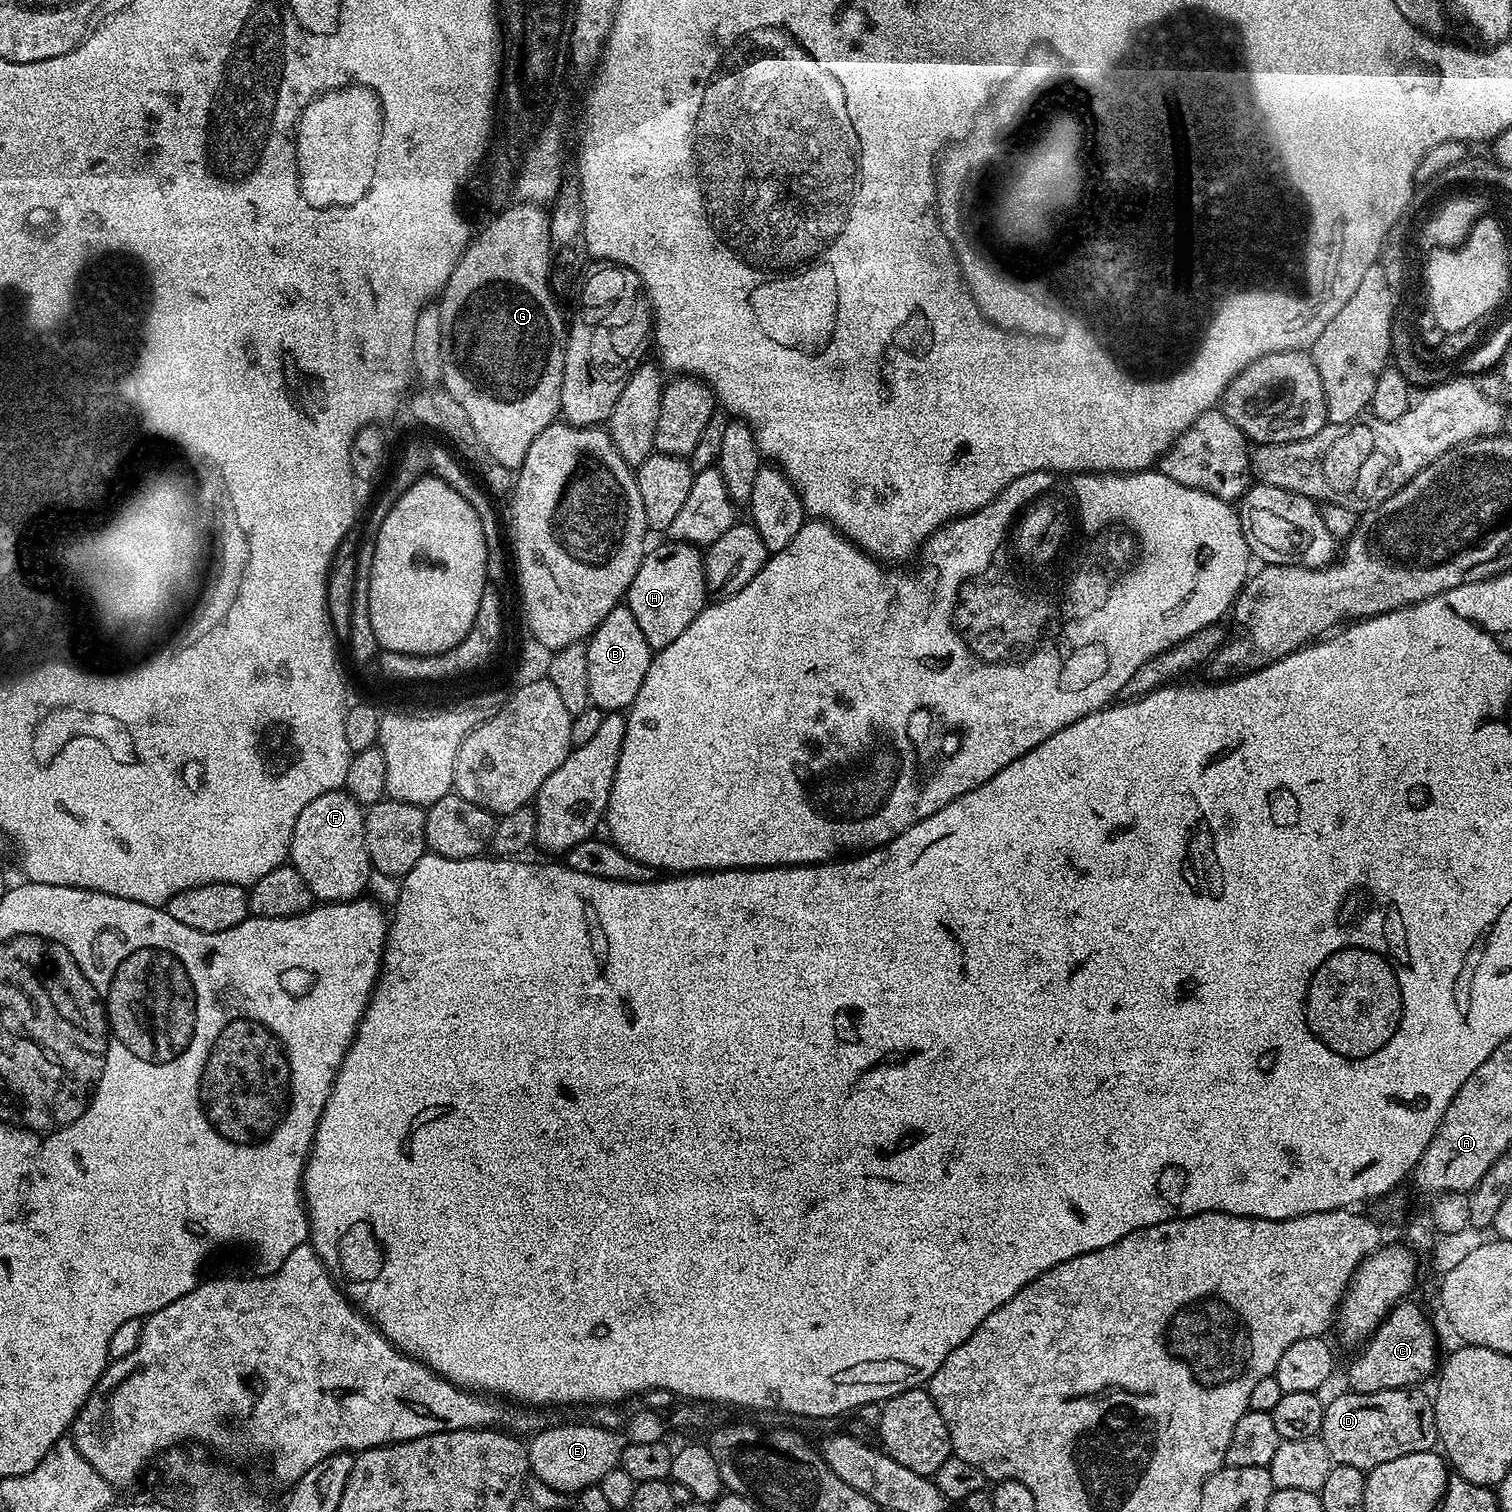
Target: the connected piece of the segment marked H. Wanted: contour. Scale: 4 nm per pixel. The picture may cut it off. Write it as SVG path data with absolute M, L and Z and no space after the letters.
M683 542L667 543L647 549L644 561L638 566L638 574L634 574L634 582L630 582L626 597L626 607L630 614L634 614L646 642L654 650L670 646L670 642L674 642L674 638L678 638L678 634L682 634L682 630L686 630L686 626L690 626L690 622L694 622L694 618L704 609L704 596L709 595L704 584L704 557L701 549L697 545Z

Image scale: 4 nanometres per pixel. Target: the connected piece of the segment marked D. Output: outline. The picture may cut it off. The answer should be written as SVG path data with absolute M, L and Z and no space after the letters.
M1419 1387L1395 1388L1381 1392L1344 1390L1324 1406L1319 1438L1323 1440L1333 1465L1345 1464L1365 1470L1382 1466L1402 1454L1431 1452L1437 1447L1433 1397Z

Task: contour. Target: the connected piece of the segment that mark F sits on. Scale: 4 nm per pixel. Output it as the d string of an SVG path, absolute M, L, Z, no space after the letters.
M346 790L327 792L308 803L306 810L298 814L298 822L292 824L292 841L288 847L290 863L293 868L306 878L313 897L317 901L337 904L340 900L354 900L368 884L368 851L366 850L366 826L364 825L365 809Z

